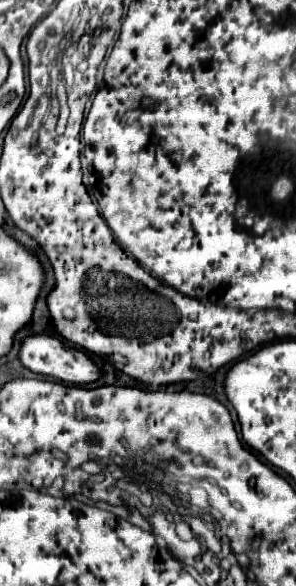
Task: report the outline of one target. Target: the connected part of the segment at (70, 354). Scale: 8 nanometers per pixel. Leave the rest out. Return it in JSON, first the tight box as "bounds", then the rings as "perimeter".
{"bounds":[19,335,101,385],"perimeter":[[[29,335],[29,337],[25,337],[19,345],[19,361],[29,371],[59,379],[63,383],[87,385],[87,383],[93,383],[101,377],[95,363],[83,351],[79,351],[77,347],[69,347],[67,343],[63,343],[63,341],[59,341],[57,337],[51,337],[51,335]]]}

